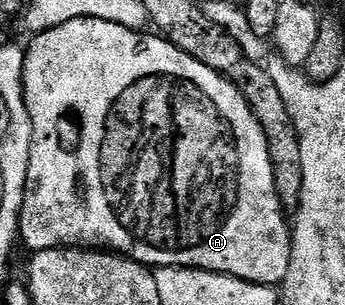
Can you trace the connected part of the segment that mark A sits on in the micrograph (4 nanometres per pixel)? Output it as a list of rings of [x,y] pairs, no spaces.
[[[79,18],[78,20],[70,20],[66,24],[58,24],[58,28],[50,28],[49,30],[41,30],[35,35],[36,38],[32,43],[27,43],[26,53],[24,56],[24,99],[26,100],[26,108],[30,112],[30,120],[34,128],[34,136],[32,137],[32,147],[30,148],[30,168],[28,169],[28,189],[24,192],[24,207],[20,213],[20,233],[19,241],[29,246],[29,251],[38,250],[54,250],[57,248],[107,248],[112,252],[119,252],[125,258],[132,258],[136,262],[142,263],[149,268],[159,268],[161,266],[187,266],[198,270],[209,270],[215,274],[229,274],[235,278],[241,278],[247,282],[253,282],[259,286],[279,287],[288,277],[288,269],[290,268],[290,252],[292,251],[292,230],[290,222],[284,219],[286,207],[281,202],[278,192],[276,191],[276,181],[274,180],[274,168],[270,160],[270,152],[268,151],[268,141],[264,135],[264,129],[258,124],[258,120],[254,116],[254,112],[248,106],[248,101],[244,99],[244,93],[238,89],[234,83],[219,74],[214,68],[210,68],[206,64],[202,64],[194,56],[190,56],[186,52],[182,52],[173,42],[161,36],[159,33],[141,32],[131,30],[122,24],[107,22],[101,18]]]

